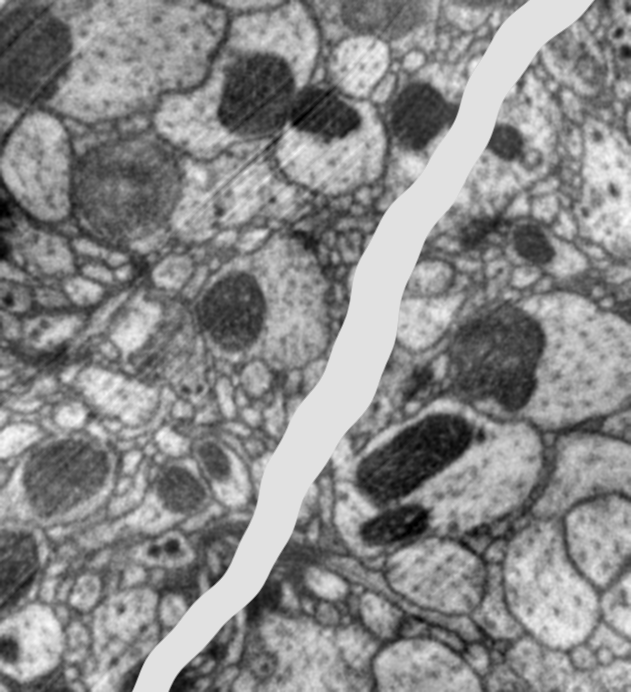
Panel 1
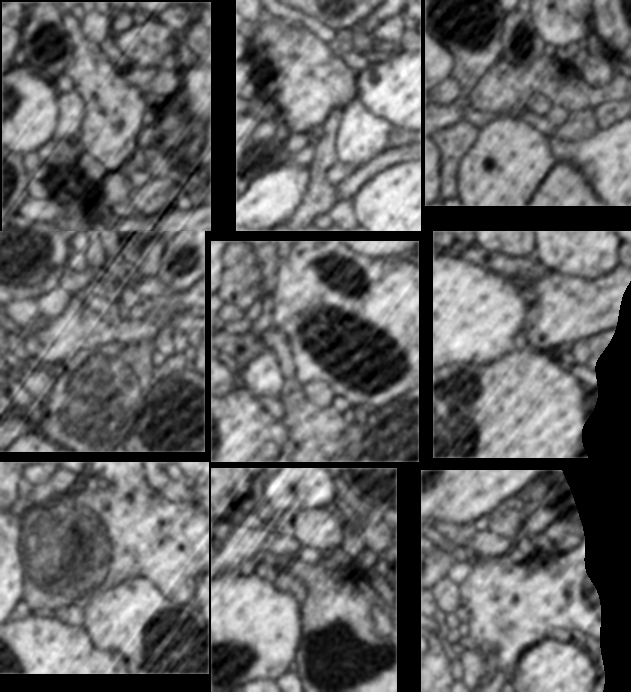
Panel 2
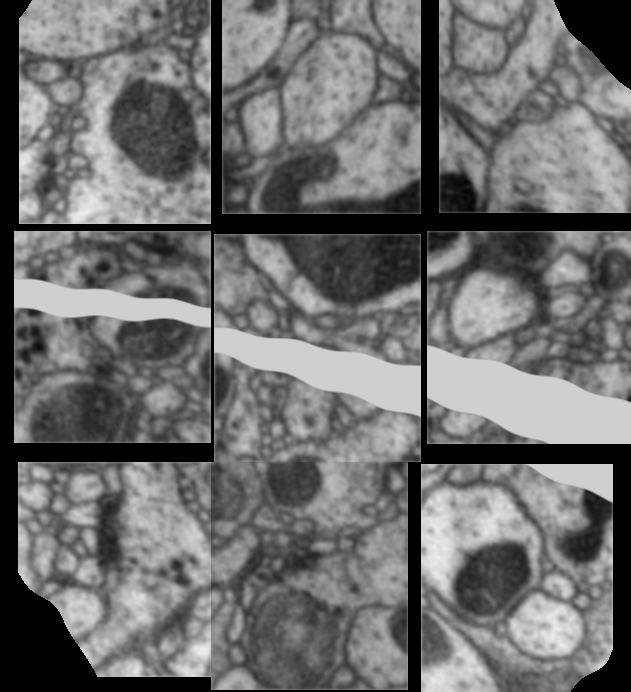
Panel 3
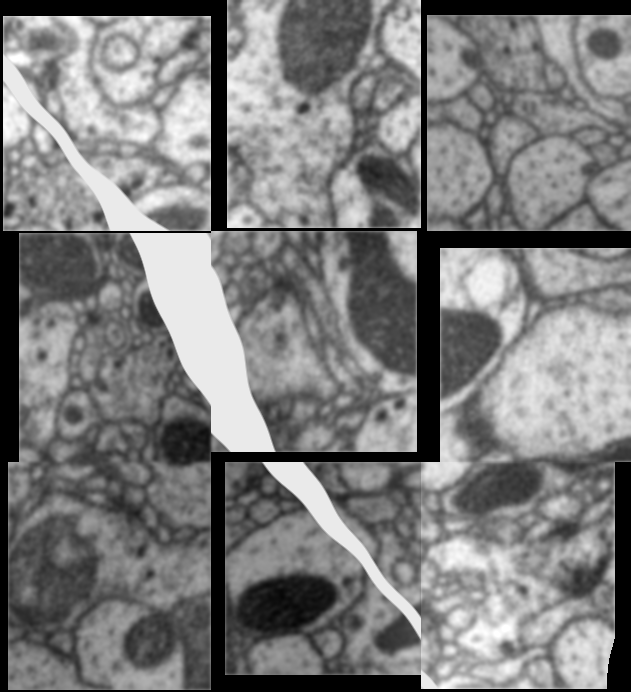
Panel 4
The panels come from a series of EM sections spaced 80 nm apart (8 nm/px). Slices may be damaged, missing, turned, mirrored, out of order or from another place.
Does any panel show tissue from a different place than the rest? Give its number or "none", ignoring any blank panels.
none

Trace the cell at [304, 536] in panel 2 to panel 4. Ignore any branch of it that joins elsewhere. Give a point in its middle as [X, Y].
[363, 473]

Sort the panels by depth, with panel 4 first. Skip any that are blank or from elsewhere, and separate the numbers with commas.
4, 3, 1, 2

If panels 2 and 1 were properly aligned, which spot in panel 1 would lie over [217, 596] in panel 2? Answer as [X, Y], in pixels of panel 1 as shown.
[304, 169]

